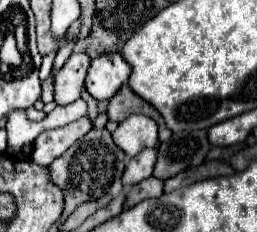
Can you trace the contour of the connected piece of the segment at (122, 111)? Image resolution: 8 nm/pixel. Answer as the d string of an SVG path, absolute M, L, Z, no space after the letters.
M123 84L121 90L109 100L107 116L109 116L109 120L119 120L121 122L129 114L135 114L135 112L143 112L159 124L159 140L169 140L171 138L171 130L167 128L163 116L149 102L145 102L141 96L137 96L127 84Z

